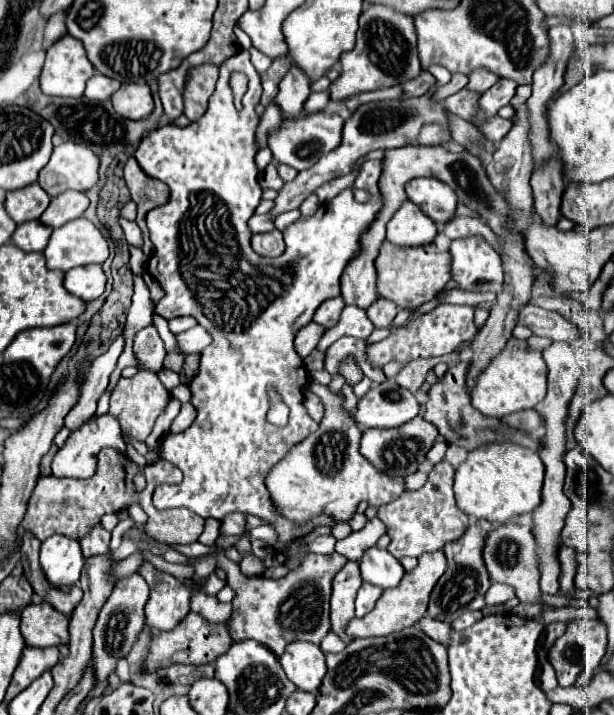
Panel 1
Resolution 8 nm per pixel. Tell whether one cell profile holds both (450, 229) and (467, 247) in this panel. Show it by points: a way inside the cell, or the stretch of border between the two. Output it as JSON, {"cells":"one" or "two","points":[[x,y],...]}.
{"cells":"two","points":[[451,241],[458,240],[461,238],[470,238],[471,236],[480,236],[481,238],[484,238],[500,255],[502,255]]}

